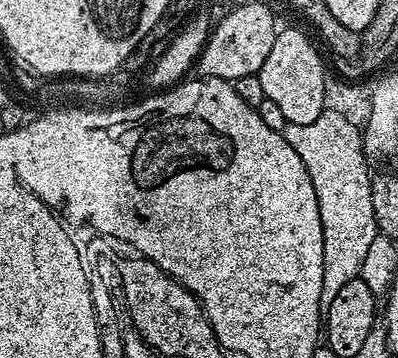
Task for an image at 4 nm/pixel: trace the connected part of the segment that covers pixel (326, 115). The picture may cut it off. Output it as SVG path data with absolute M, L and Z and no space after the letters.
M324 110L314 122L288 124L283 136L297 150L297 158L305 162L313 194L317 194L317 210L321 214L323 235L323 281L321 305L337 298L345 282L360 279L359 271L379 228L374 220L371 193L372 173L367 173L369 158L363 152L360 125L354 124L339 110Z

